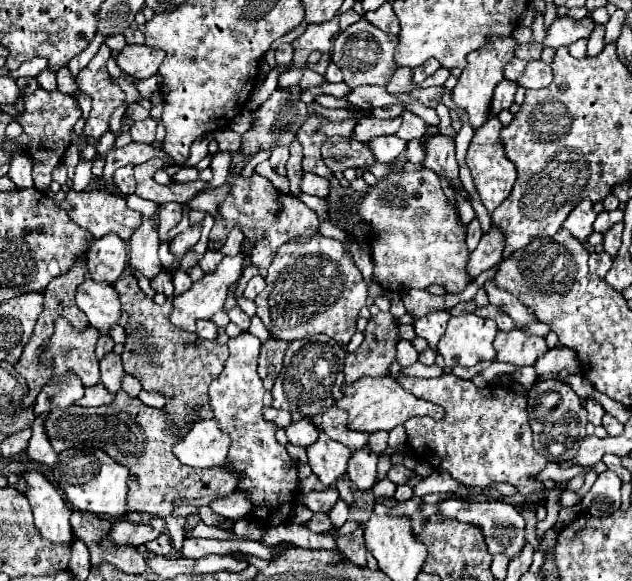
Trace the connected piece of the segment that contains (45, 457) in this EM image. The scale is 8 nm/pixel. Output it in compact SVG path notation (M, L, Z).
M46 411L46 413L42 413L42 415L36 417L36 421L32 425L32 439L30 439L26 451L28 451L28 455L30 455L32 461L52 467L56 463L56 451L50 447L50 441L48 441L46 429L44 429L44 421L46 421L48 413L50 411Z

